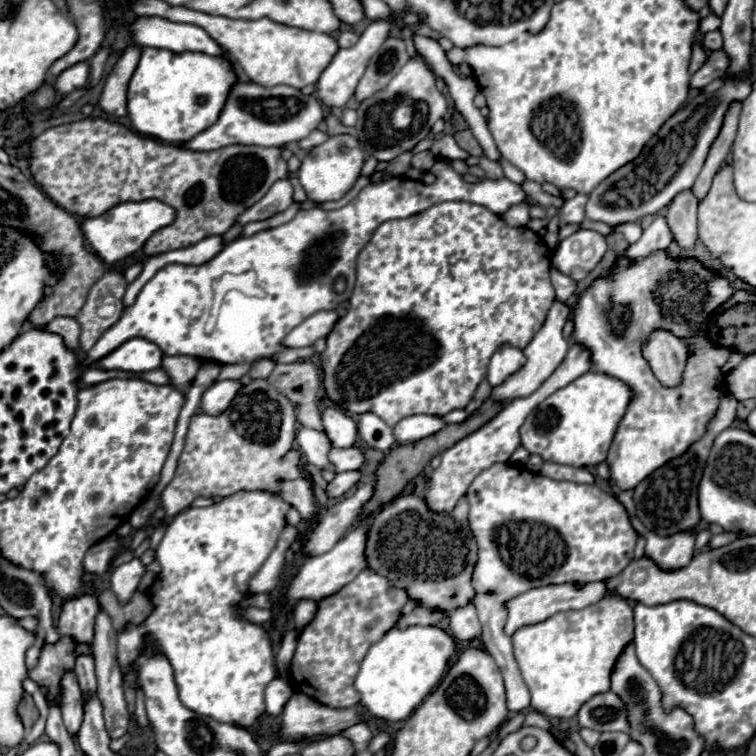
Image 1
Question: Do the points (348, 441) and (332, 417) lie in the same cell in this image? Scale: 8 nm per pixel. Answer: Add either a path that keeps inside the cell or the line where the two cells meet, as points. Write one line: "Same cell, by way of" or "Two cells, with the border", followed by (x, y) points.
Same cell, by way of (341, 428)

